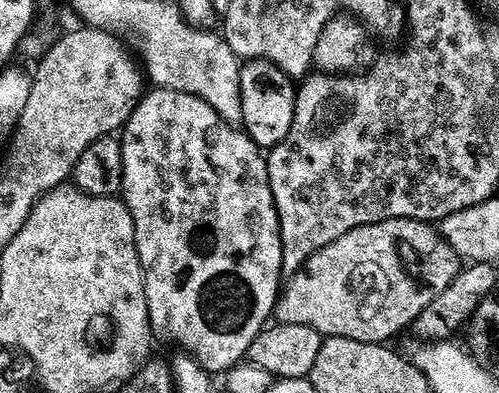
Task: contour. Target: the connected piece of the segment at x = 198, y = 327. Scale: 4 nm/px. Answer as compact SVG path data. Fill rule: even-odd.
M153 89L142 98L140 105L133 110L133 116L126 121L120 136L123 149L123 185L121 195L135 221L135 245L139 253L141 269L145 274L145 300L149 325L154 336L170 339L178 343L180 350L196 359L201 368L213 377L224 376L233 370L248 354L252 343L261 335L274 318L279 292L283 287L281 270L281 226L277 220L275 197L269 184L269 164L262 148L258 147L244 130L221 119L219 113L207 103L183 91Z

